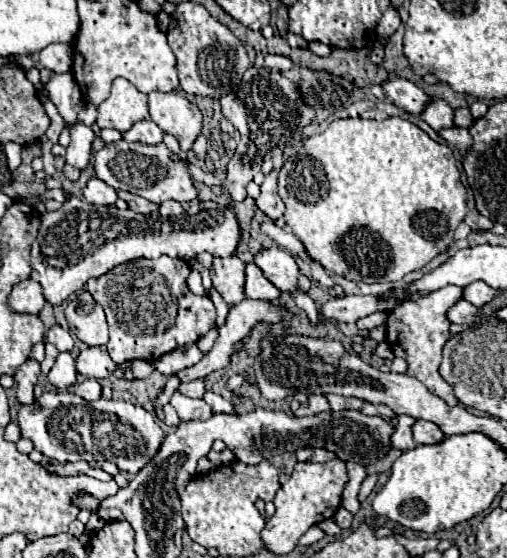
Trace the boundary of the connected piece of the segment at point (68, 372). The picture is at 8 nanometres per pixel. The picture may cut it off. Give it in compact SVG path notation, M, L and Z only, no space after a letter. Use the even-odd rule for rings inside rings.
M60 352L56 358L56 364L52 366L48 374L48 382L54 384L56 388L68 388L76 382L76 368L74 368L74 358L70 352Z

